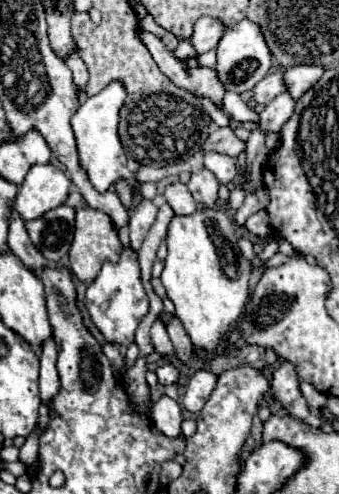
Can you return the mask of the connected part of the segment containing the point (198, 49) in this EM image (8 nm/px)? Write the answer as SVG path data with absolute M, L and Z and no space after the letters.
M201 17L195 27L193 27L193 35L191 35L191 45L195 49L195 55L207 53L209 49L213 49L217 45L217 41L223 37L225 29L221 25L221 21L213 21L213 17Z

